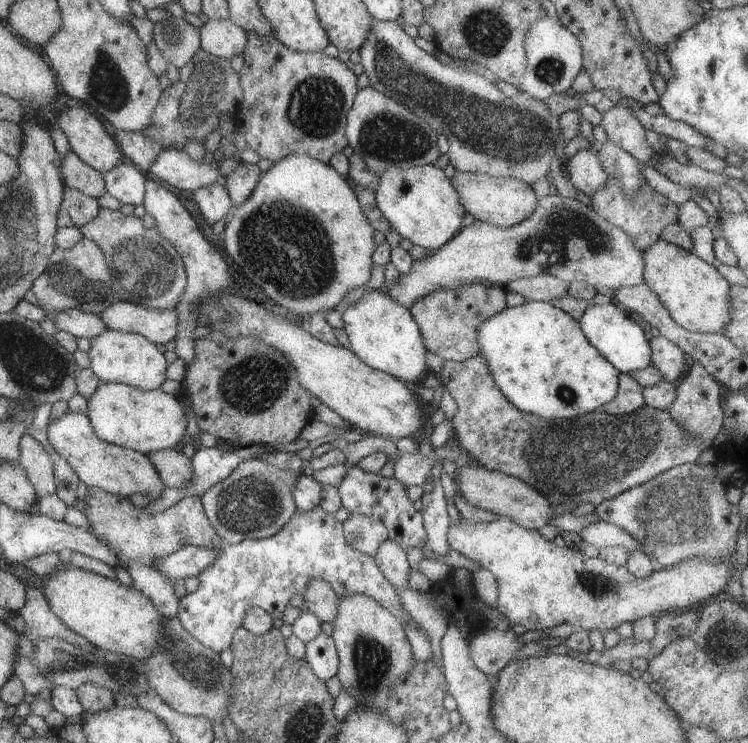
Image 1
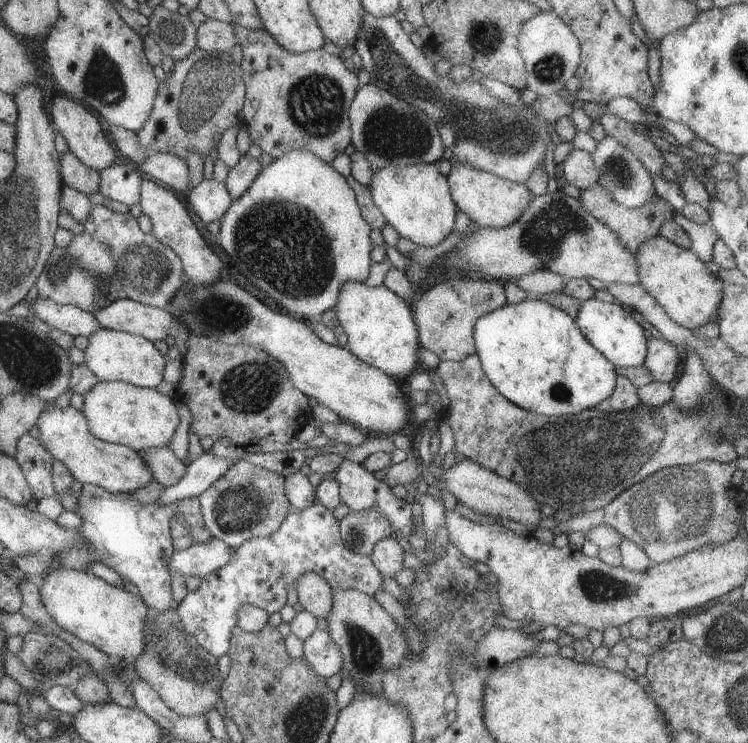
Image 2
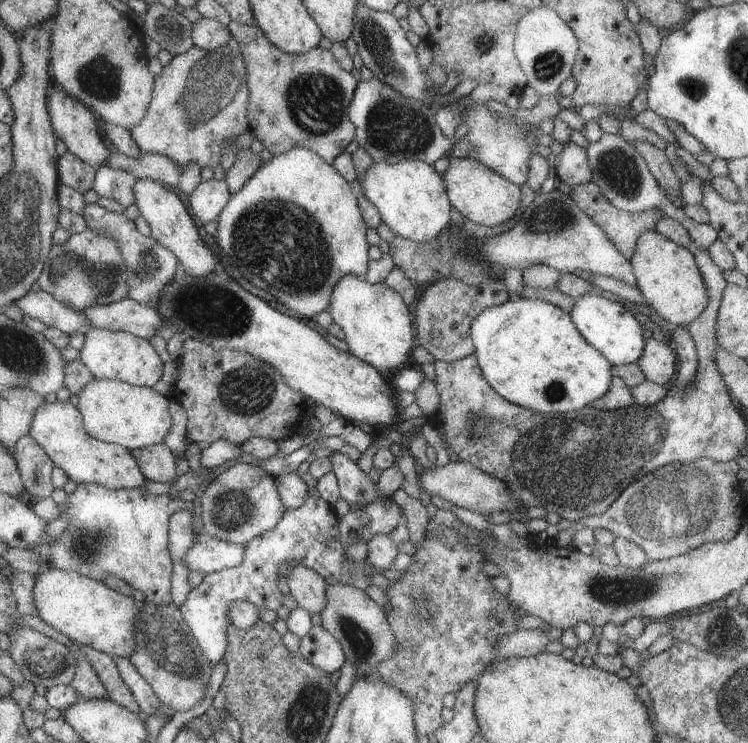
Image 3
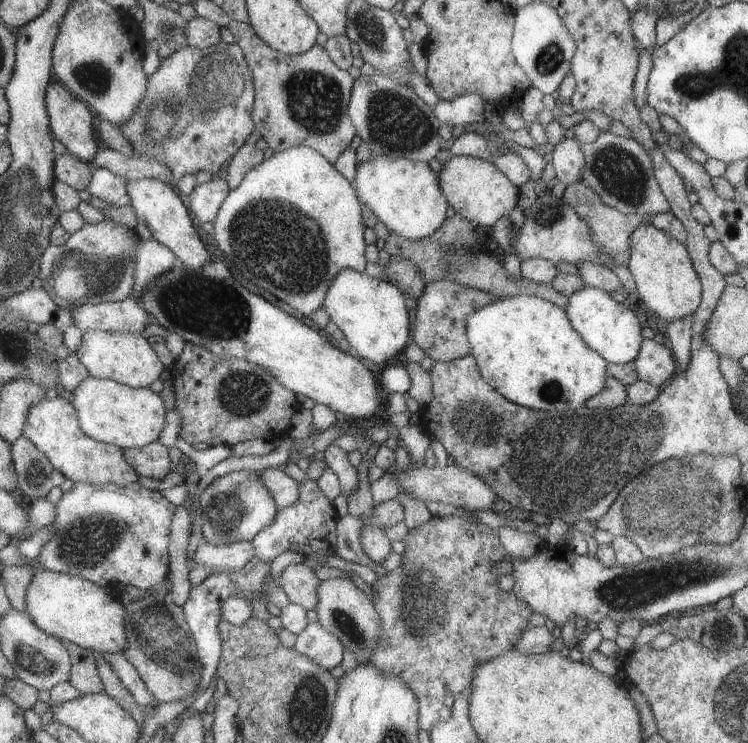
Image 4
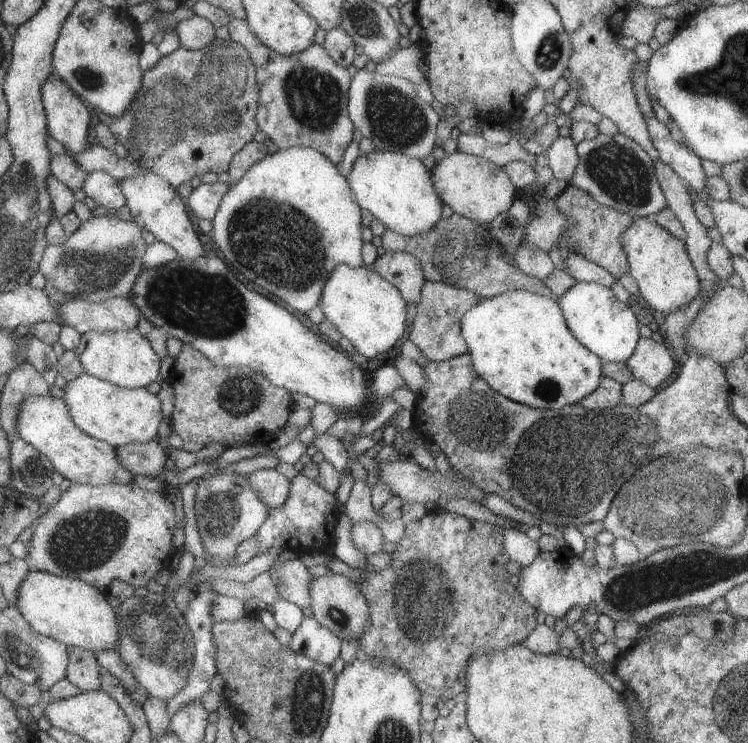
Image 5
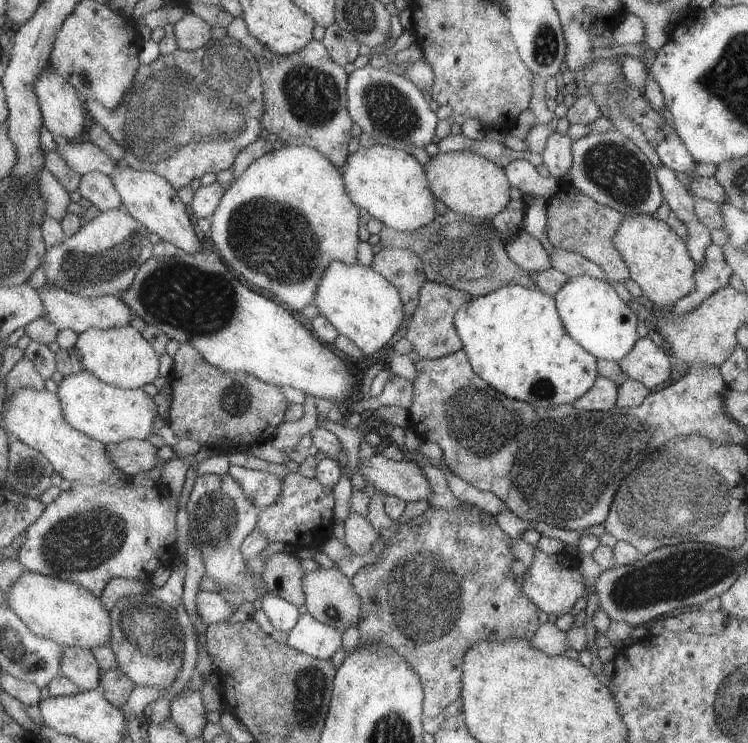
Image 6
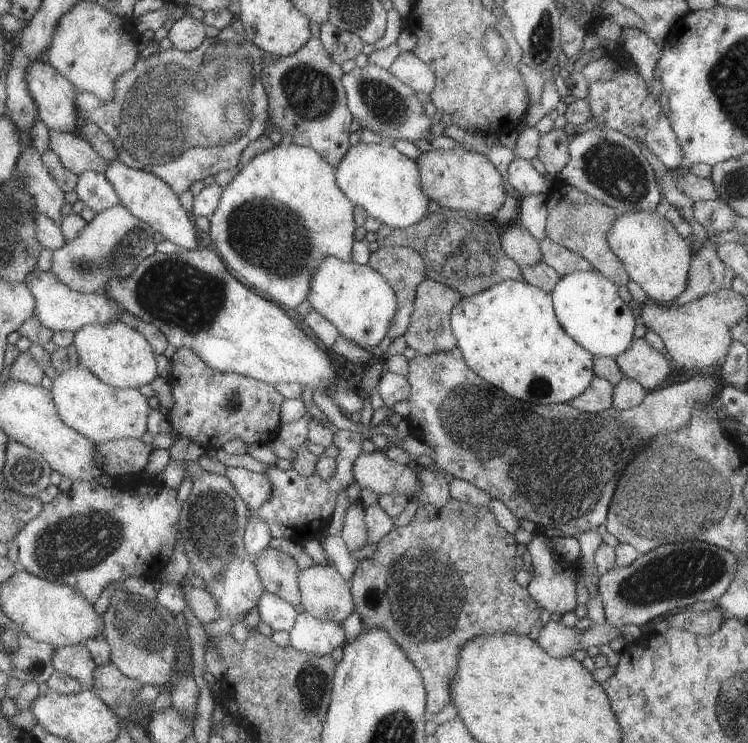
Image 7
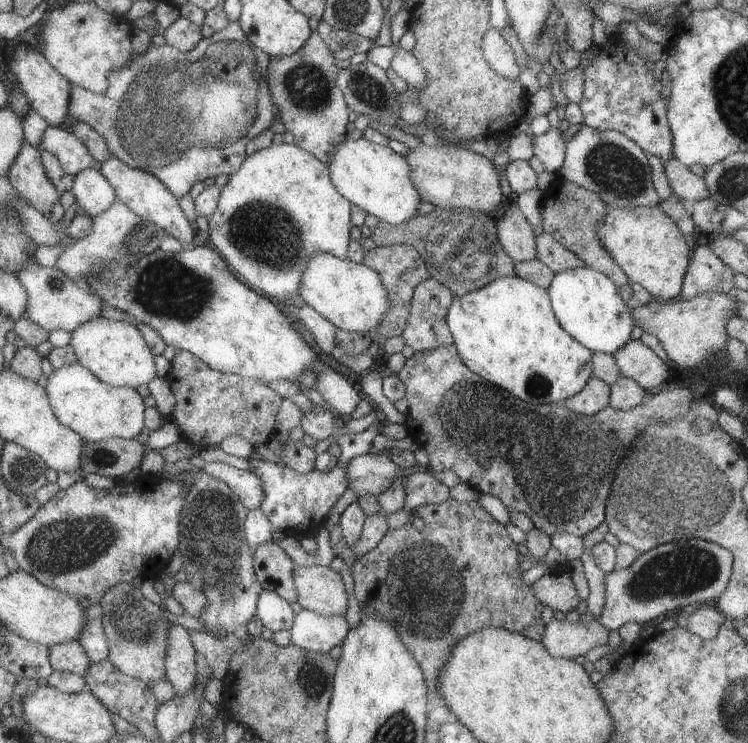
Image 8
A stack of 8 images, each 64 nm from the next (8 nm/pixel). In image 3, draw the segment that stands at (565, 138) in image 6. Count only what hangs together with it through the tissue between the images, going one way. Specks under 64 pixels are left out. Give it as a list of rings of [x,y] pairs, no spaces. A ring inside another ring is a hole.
[[[565,142],[564,149],[555,156],[552,173],[557,181],[565,182],[569,187],[591,181],[591,169],[583,146]]]

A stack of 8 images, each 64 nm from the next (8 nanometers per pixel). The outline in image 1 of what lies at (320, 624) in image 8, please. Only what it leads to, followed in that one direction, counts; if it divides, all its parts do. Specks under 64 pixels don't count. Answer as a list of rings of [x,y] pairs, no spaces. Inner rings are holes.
[[[322,631],[304,643],[304,660],[313,674],[321,680],[329,680],[338,671],[338,656],[333,639]]]

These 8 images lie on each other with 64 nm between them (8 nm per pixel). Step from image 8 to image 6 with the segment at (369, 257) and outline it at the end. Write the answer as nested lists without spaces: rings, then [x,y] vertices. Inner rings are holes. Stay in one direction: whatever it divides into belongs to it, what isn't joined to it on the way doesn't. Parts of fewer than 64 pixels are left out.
[[[381,248],[374,254],[370,266],[397,289],[399,300],[403,304],[403,322],[400,328],[405,328],[417,306],[419,288],[426,280],[421,260],[411,250]]]

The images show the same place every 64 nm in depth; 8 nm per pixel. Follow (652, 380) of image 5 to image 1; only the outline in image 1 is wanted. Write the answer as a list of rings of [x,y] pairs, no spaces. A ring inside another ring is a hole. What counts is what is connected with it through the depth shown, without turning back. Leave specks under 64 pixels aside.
[[[652,337],[649,340],[649,364],[659,370],[663,381],[676,383],[687,371],[688,358],[686,354],[667,338]]]

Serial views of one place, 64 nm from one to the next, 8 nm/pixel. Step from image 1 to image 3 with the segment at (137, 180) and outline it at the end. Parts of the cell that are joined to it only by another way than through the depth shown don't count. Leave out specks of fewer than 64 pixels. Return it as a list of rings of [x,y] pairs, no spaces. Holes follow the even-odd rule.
[[[100,165],[95,171],[93,182],[91,182],[91,190],[99,197],[111,198],[126,207],[134,203],[131,186],[135,182],[136,180],[128,172]]]

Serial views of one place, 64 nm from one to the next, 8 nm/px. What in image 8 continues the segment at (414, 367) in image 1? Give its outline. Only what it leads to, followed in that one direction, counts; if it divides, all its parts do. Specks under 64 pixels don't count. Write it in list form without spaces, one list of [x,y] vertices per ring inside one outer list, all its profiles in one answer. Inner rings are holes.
[[[315,252],[299,278],[297,294],[304,304],[311,306],[334,324],[335,328],[353,334],[367,334],[374,342],[379,338],[377,326],[389,308],[389,298],[379,282],[379,276],[363,263],[355,263],[347,257],[337,258],[329,253]]]

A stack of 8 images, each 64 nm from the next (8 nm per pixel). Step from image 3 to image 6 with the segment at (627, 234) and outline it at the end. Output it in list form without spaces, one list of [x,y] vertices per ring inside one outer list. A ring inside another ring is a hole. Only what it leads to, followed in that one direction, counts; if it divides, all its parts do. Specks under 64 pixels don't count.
[[[570,187],[565,191],[558,189],[547,200],[546,215],[546,235],[554,248],[575,252],[597,264],[605,272],[609,282],[623,282],[630,278],[627,266],[611,242],[624,217],[622,214],[608,206],[600,205],[586,194]]]

